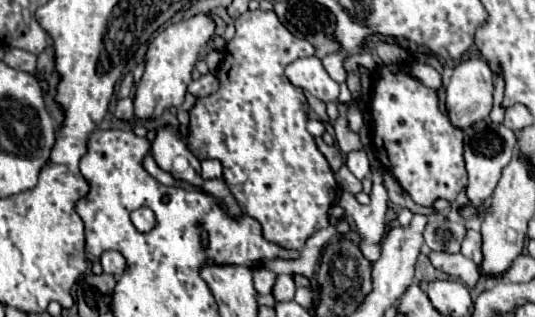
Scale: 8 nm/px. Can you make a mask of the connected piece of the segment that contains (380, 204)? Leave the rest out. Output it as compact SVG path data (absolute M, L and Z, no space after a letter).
M367 146L369 152L369 162L371 162L371 180L373 180L373 190L371 190L371 204L361 206L353 194L349 192L339 192L337 194L337 204L345 208L345 212L349 216L355 218L355 224L363 236L361 240L361 252L365 254L367 260L375 262L379 258L379 242L385 236L385 212L387 212L387 190L383 186L383 178L381 172L377 168L377 160L371 152L371 148Z

